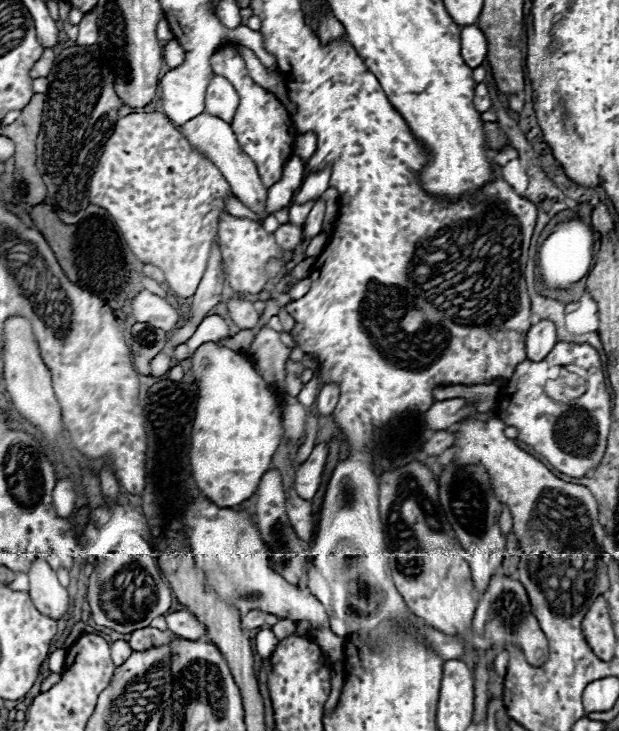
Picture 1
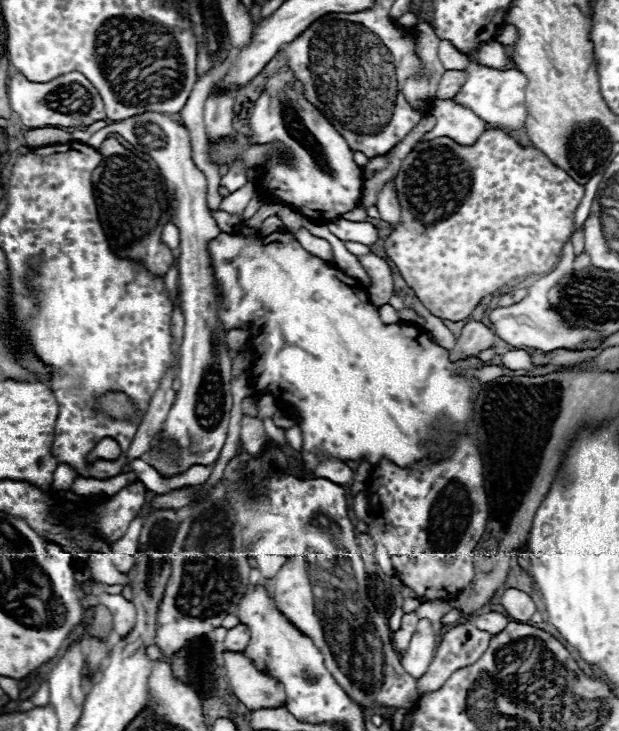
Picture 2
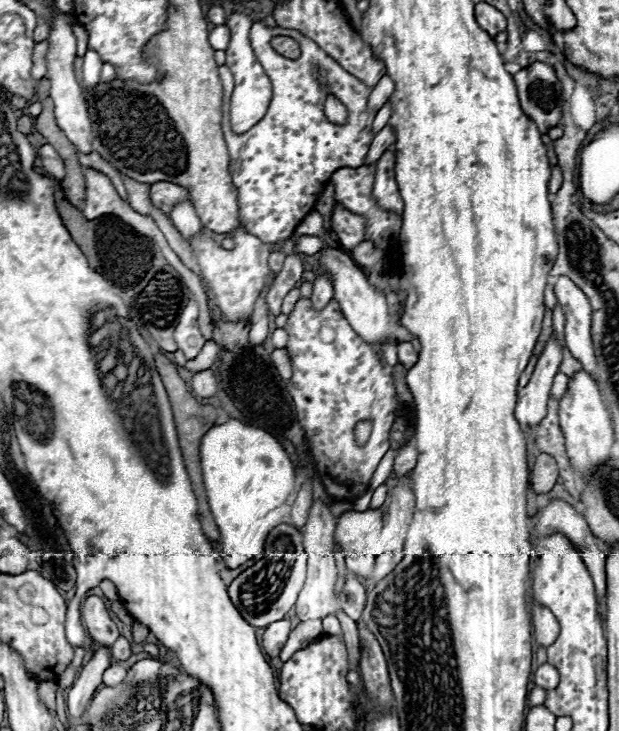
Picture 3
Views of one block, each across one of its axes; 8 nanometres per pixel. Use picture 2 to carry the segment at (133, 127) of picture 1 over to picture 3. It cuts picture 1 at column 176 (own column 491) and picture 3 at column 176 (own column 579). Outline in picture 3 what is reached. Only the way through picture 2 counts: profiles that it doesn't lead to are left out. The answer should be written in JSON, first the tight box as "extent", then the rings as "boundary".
{"extent":[150,182,190,216],"boundary":[[[154,182],[150,186],[150,200],[152,204],[162,210],[166,216],[170,216],[172,208],[178,204],[178,202],[184,202],[184,200],[190,200],[190,190],[186,190],[184,186],[180,184],[174,184],[174,182]]]}

